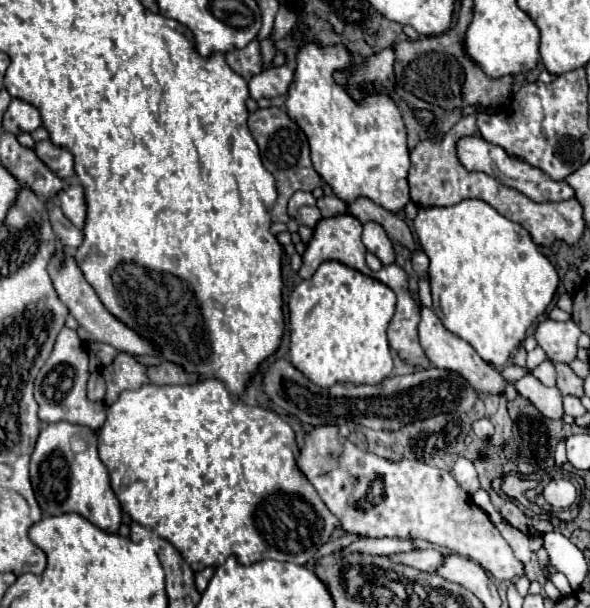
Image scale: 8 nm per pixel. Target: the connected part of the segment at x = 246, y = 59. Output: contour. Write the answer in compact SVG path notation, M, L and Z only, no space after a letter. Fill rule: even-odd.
M251 41L245 49L235 49L235 51L229 51L225 55L227 63L231 65L231 69L235 69L235 73L239 73L241 77L245 77L247 81L261 73L263 67L261 67L261 57L259 57L259 41Z

